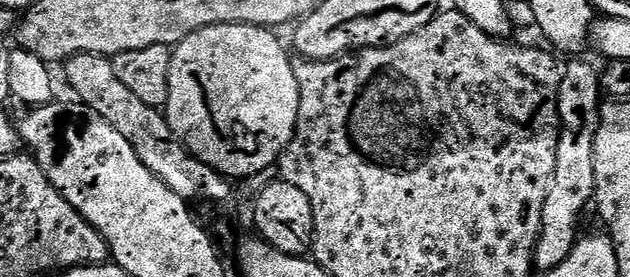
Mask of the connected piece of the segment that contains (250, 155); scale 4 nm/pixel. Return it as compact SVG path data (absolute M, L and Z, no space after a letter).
M211 25L172 49L172 62L170 63L170 95L166 106L168 125L176 133L176 138L186 146L192 154L202 163L206 163L218 173L229 179L243 179L253 173L261 173L264 169L271 169L280 160L286 146L291 143L292 136L296 134L298 123L298 107L300 106L300 88L298 79L292 70L293 58L288 58L284 45L275 37L271 28L262 25Z

